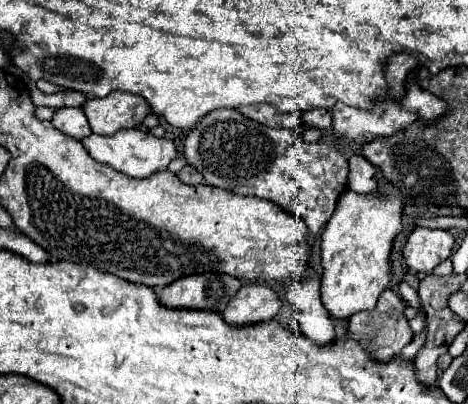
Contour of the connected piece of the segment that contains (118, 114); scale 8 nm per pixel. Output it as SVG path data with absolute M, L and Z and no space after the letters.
M115 91L107 97L87 99L83 113L89 119L91 131L97 135L113 135L119 129L139 127L149 113L147 101L139 95Z

